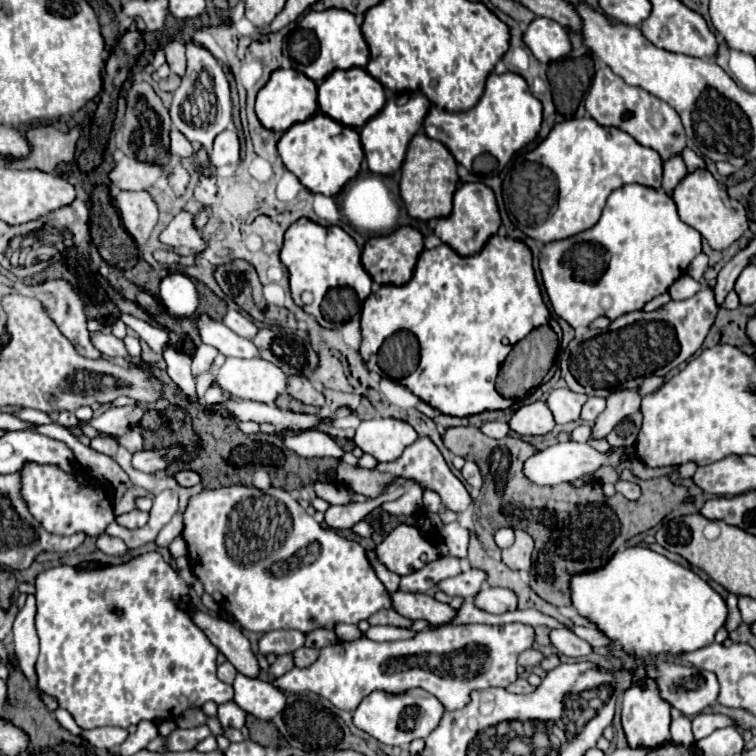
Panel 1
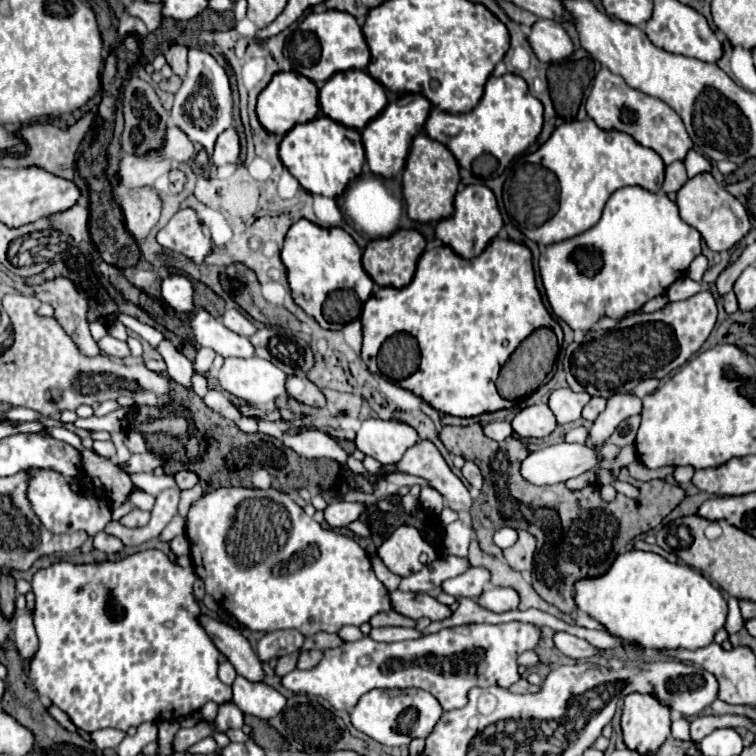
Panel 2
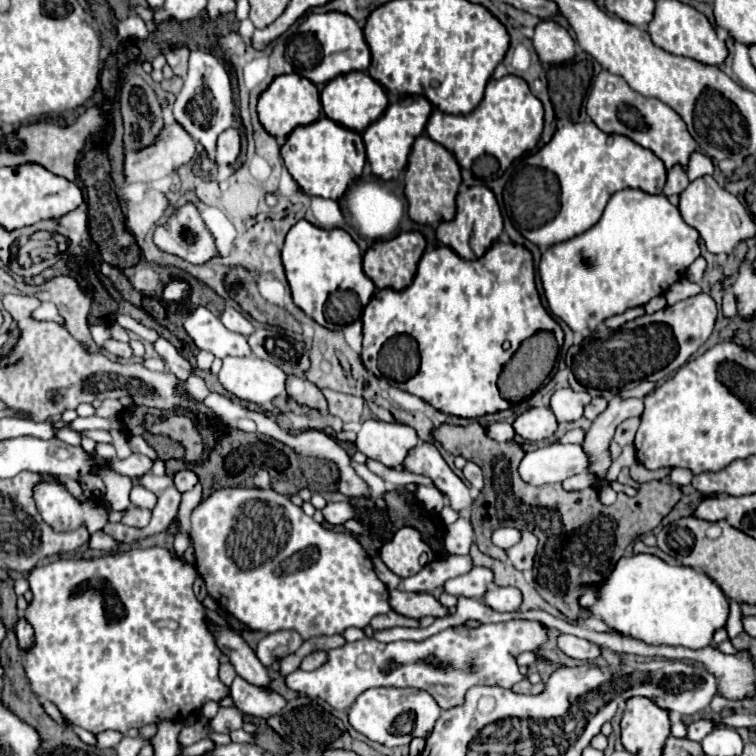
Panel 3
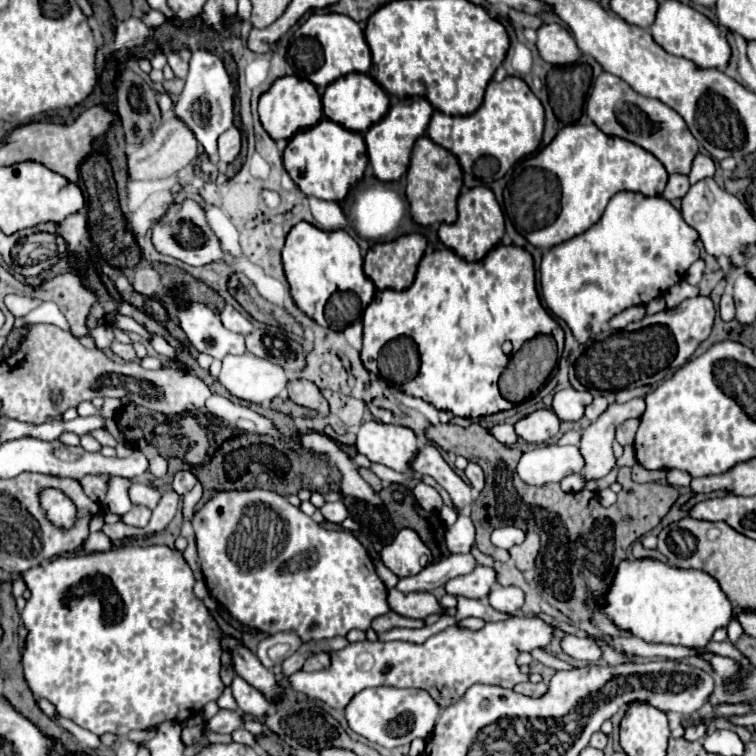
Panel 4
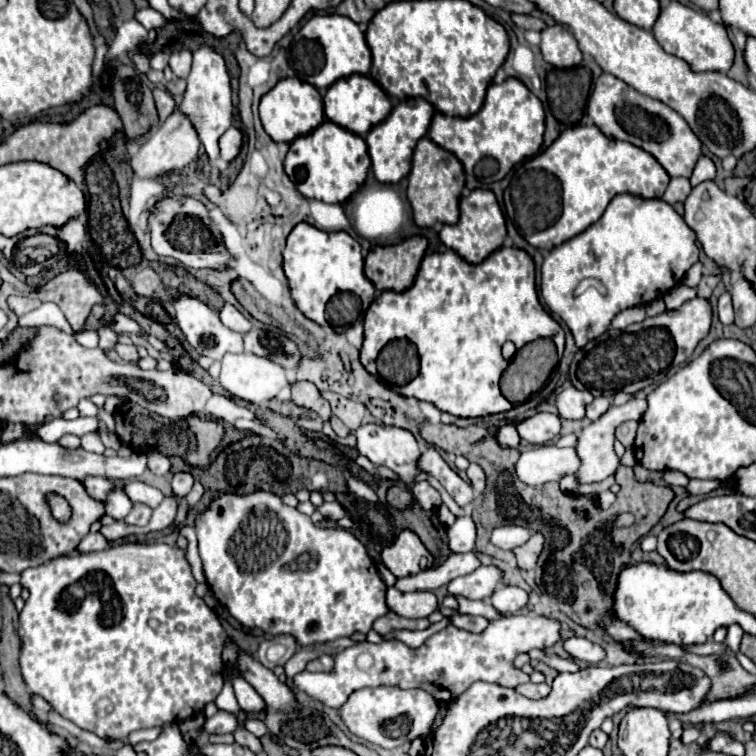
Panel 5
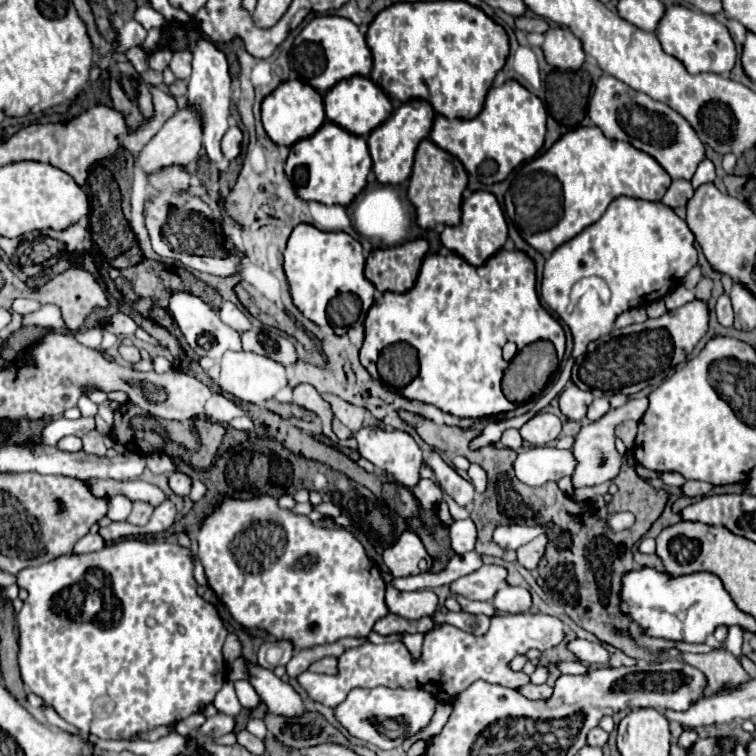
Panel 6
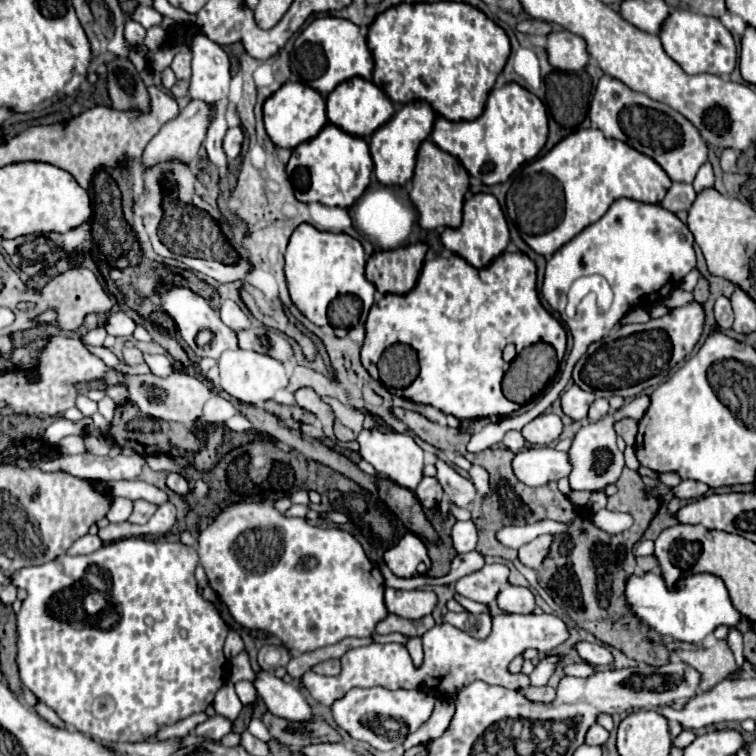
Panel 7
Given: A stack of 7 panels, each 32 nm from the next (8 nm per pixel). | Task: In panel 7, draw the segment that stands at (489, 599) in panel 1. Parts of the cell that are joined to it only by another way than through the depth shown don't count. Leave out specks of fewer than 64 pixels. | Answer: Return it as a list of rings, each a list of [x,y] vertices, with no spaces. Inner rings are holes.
[[[512,584],[504,586],[498,592],[496,604],[502,612],[516,612],[516,614],[530,614],[536,608],[534,594],[528,588],[512,586]]]

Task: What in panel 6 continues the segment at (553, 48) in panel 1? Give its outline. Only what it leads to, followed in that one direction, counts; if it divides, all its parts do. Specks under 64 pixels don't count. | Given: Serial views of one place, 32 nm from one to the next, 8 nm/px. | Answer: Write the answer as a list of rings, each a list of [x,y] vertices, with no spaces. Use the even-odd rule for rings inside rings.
[[[548,28],[544,32],[544,58],[560,70],[578,70],[584,64],[584,50],[580,40],[568,28]]]

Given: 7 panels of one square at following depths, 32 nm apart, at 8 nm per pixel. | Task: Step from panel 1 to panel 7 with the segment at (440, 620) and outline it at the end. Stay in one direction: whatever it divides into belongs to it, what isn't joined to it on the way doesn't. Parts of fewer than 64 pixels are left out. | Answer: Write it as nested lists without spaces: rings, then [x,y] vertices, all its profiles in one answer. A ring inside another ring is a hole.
[[[386,588],[386,608],[388,612],[408,618],[408,620],[418,620],[426,614],[432,614],[436,606],[436,594],[430,590],[394,590]]]

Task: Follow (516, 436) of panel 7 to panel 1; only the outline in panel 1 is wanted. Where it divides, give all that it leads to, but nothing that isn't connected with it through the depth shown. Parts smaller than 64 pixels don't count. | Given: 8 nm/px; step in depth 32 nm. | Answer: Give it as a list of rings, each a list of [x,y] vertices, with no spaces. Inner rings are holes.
[[[484,422],[484,424],[480,426],[480,430],[482,430],[486,436],[496,438],[496,440],[504,438],[504,436],[510,432],[510,428],[508,428],[506,422]]]

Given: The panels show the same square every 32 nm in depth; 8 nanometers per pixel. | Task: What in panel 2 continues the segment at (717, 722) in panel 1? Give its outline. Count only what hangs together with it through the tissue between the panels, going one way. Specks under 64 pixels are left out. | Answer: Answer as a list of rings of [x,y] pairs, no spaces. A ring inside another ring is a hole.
[[[706,714],[706,716],[696,716],[690,724],[690,734],[694,742],[700,742],[704,736],[708,736],[710,732],[718,730],[718,728],[738,728],[738,726],[746,726],[750,728],[752,722],[742,718],[742,716],[714,716],[714,714]]]

